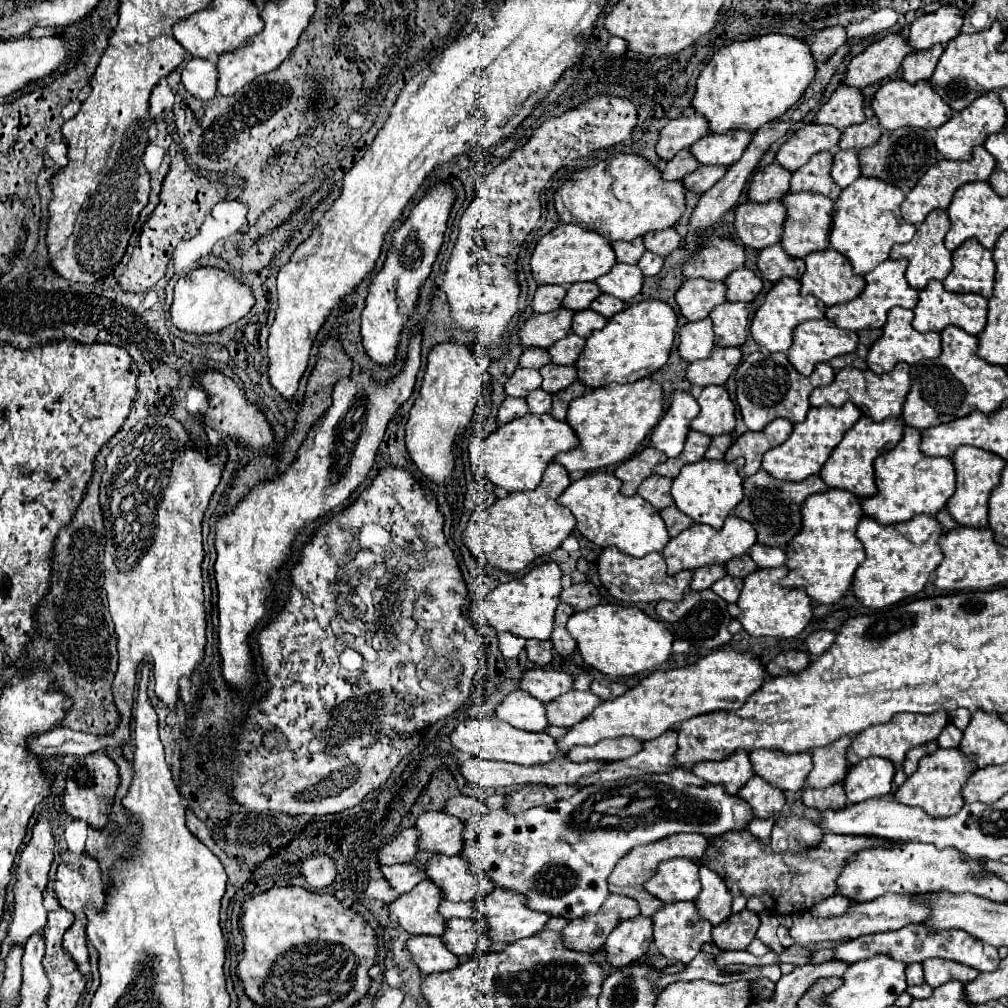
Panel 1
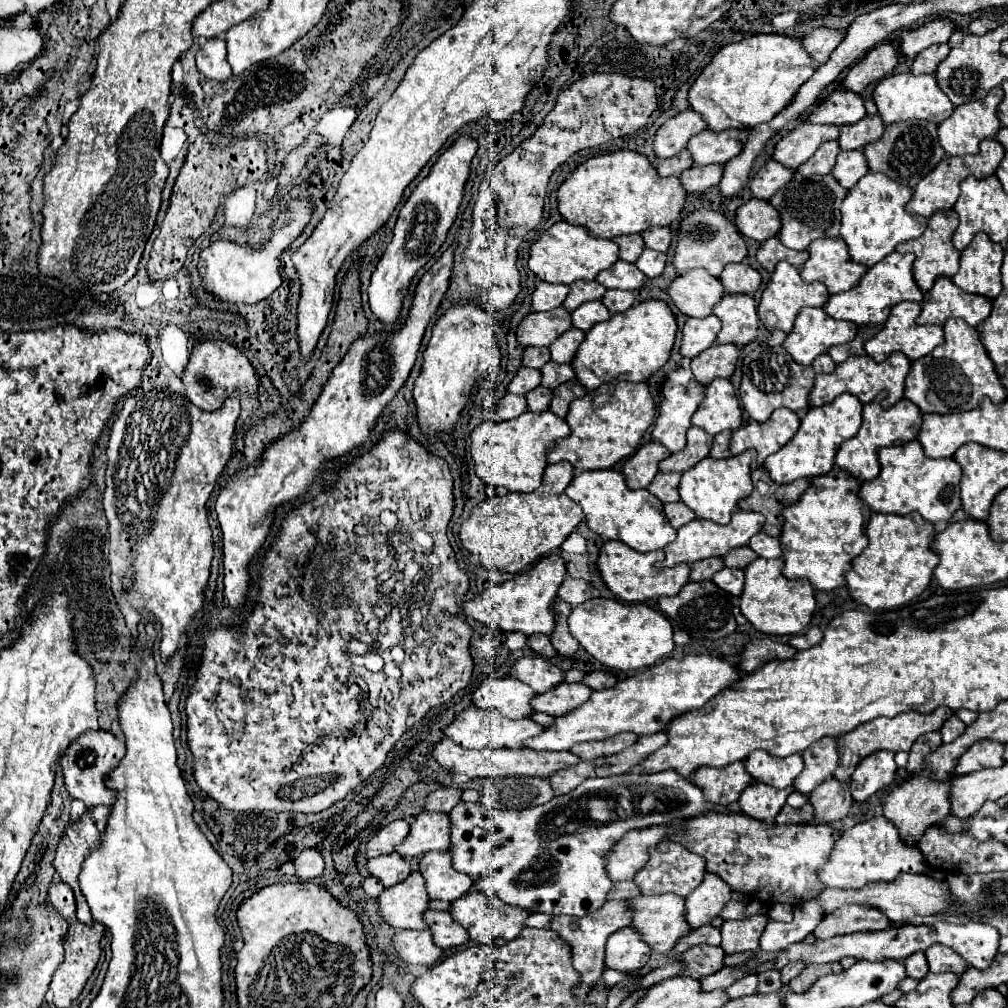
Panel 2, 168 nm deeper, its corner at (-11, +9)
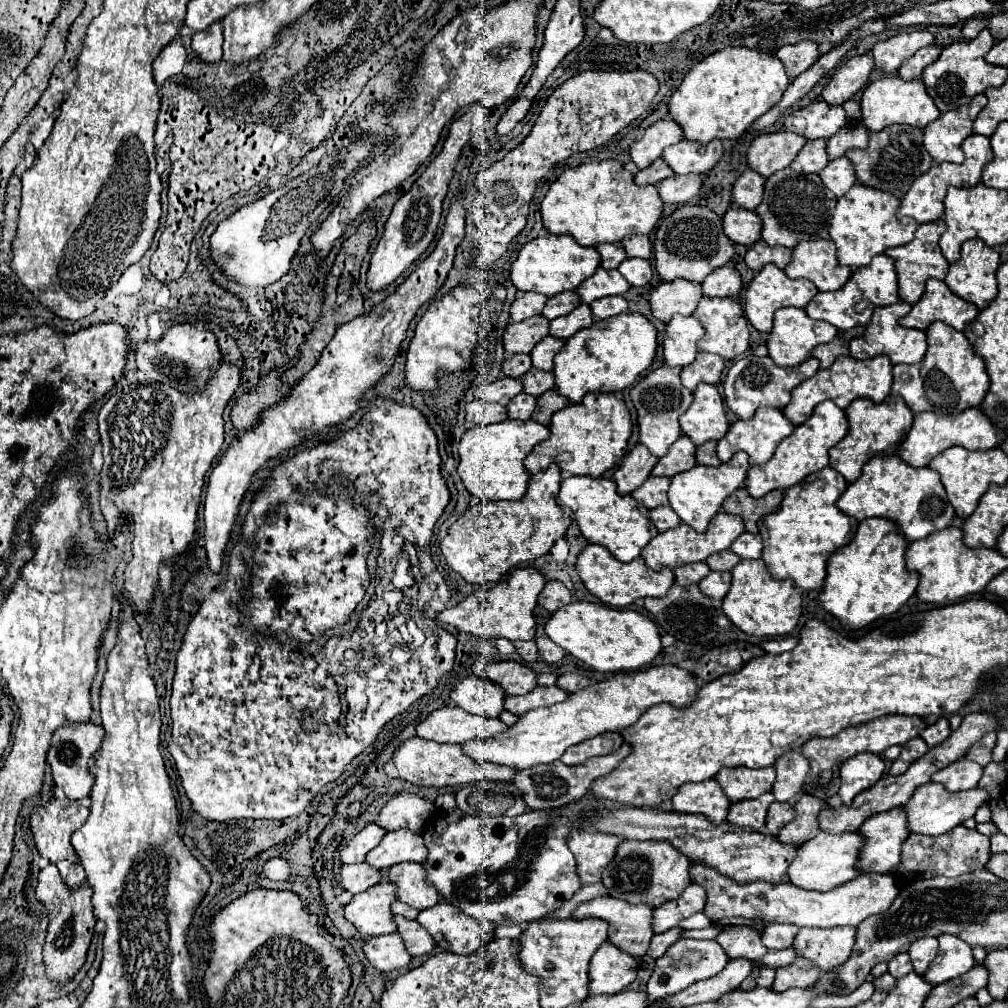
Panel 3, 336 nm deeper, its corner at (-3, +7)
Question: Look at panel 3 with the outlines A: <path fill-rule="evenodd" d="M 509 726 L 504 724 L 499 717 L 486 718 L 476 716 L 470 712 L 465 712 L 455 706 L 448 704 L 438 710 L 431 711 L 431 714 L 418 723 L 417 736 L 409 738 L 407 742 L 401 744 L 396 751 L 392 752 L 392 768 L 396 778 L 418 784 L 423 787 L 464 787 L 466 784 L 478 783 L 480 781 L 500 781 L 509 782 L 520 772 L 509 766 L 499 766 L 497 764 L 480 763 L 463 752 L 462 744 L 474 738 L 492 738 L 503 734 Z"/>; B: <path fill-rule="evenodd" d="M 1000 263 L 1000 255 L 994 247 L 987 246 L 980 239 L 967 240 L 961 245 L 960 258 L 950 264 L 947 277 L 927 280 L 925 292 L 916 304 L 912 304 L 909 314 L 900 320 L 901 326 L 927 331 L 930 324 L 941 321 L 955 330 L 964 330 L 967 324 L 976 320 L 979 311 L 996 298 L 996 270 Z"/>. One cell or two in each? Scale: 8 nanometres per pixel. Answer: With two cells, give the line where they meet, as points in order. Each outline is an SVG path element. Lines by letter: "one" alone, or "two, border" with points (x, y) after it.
A: two, border (417, 736), (438, 743), (459, 743), (461, 745)
B: two, border (944, 280), (944, 283), (954, 293), (970, 301), (980, 309)

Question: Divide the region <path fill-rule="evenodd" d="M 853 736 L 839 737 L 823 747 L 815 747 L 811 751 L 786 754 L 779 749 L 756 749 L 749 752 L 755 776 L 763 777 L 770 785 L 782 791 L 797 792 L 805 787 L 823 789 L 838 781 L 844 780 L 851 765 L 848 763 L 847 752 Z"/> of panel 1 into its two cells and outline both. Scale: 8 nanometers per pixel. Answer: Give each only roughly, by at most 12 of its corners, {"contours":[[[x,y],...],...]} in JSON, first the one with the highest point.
{"contours":[[[853,736],[811,749],[805,787],[823,789],[844,780]],[[810,751],[749,752],[755,776],[782,791],[804,790]]]}

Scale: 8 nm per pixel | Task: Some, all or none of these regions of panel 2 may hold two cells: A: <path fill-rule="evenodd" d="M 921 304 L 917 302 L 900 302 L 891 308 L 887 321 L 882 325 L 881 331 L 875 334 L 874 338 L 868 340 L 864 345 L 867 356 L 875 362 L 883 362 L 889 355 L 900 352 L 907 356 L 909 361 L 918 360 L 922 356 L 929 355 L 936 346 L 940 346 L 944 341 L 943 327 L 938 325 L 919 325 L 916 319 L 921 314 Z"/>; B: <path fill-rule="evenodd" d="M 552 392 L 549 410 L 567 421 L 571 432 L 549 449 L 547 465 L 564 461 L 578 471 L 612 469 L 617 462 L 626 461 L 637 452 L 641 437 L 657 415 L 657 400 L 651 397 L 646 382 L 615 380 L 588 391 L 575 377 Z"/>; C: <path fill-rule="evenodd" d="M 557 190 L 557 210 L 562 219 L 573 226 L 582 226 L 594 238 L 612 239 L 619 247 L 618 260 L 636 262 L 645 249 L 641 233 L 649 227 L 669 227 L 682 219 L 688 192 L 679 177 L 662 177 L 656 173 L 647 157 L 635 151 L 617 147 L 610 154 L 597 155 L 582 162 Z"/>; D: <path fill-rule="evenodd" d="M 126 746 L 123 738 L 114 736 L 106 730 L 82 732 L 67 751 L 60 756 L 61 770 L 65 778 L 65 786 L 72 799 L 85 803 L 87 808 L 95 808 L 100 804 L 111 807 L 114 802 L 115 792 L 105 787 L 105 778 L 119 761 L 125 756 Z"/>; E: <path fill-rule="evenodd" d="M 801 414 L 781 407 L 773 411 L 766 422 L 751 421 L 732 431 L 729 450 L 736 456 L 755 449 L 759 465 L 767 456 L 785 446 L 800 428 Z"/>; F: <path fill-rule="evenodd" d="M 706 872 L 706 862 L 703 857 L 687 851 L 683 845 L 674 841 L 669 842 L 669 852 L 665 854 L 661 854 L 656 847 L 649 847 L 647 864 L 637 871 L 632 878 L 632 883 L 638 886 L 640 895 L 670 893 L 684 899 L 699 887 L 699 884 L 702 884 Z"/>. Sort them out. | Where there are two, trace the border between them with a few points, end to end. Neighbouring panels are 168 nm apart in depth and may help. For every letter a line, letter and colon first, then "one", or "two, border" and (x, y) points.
A: one
B: two, border (588, 391), (577, 397), (568, 406), (564, 418)
C: two, border (640, 233), (622, 234), (611, 238)
D: one
E: one
F: one

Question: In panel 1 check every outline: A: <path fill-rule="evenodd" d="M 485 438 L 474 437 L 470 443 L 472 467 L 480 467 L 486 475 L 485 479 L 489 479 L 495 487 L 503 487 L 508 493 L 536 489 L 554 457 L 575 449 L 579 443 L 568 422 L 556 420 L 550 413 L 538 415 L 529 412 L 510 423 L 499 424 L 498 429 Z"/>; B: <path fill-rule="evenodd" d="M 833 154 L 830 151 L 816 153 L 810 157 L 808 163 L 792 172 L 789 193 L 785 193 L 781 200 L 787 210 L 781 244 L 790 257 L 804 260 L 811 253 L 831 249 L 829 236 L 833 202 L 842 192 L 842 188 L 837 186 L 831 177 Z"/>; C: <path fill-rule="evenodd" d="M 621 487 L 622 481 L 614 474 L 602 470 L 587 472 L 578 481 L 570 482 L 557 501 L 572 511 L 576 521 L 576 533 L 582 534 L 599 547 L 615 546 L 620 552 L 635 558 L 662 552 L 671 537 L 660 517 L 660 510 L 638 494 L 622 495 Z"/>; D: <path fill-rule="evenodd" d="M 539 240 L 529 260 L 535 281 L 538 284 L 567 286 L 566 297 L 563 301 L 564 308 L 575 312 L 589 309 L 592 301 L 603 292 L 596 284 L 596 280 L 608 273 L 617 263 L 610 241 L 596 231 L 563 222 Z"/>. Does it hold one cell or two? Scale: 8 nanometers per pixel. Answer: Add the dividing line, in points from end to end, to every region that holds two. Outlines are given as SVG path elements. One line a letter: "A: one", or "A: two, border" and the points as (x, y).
A: one
B: two, border (789, 192), (820, 192), (832, 202)
C: one
D: two, border (595, 282), (593, 280), (579, 281), (572, 282), (567, 286)

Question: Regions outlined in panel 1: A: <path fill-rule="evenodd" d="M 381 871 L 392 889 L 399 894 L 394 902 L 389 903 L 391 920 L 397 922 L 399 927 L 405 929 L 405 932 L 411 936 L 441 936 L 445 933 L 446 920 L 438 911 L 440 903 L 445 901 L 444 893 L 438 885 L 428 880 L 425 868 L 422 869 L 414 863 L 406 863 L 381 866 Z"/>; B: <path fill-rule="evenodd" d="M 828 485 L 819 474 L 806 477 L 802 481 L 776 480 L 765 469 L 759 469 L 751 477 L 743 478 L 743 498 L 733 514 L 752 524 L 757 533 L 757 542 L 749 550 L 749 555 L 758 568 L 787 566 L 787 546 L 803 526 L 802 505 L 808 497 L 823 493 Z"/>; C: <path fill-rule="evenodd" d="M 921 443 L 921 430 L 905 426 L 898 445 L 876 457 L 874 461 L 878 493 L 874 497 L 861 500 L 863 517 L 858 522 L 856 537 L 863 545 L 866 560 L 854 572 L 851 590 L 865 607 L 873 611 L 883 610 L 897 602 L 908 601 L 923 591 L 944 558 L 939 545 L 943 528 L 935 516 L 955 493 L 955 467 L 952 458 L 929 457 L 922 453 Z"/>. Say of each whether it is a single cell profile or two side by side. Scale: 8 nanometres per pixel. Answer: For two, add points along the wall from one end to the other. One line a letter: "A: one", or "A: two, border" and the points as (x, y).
A: two, border (427, 878), (414, 888), (399, 894)
B: two, border (756, 542), (764, 545), (782, 546), (785, 549)
C: two, border (863, 514), (865, 513), (885, 524), (901, 522), (918, 513), (934, 516)

